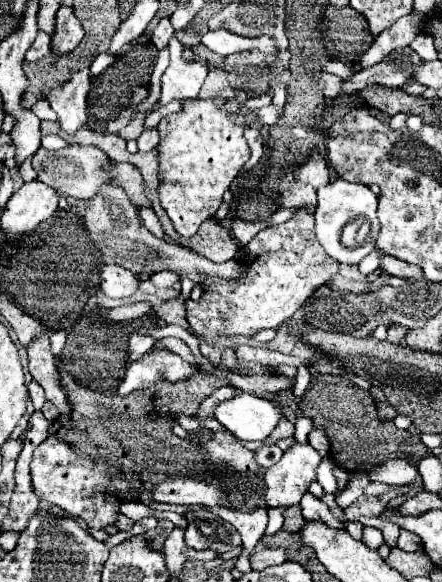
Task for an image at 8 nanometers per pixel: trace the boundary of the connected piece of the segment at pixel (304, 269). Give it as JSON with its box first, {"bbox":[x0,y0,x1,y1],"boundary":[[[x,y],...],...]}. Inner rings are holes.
{"bbox":[186,210,338,344],"boundary":[[[304,210],[284,224],[260,230],[244,248],[250,268],[246,278],[212,280],[198,302],[186,302],[190,332],[208,344],[216,344],[224,336],[254,336],[264,328],[282,326],[318,286],[338,272],[338,262],[318,244],[314,218]]]}

